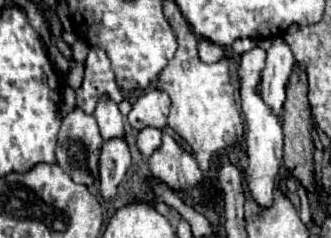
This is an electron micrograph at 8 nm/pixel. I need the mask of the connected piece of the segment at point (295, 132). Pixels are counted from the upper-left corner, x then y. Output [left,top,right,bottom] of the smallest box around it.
[282,62,314,194]

